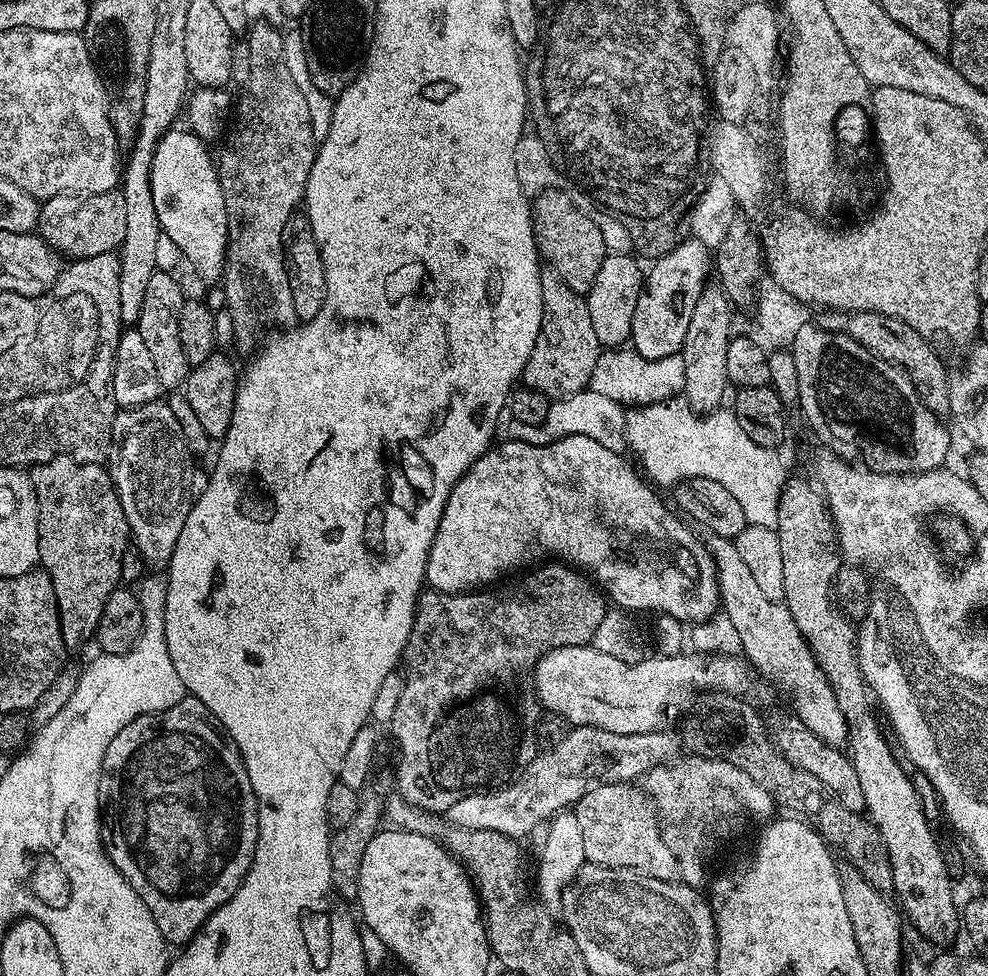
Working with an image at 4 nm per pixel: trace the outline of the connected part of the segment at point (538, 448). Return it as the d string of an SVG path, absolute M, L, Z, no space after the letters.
M568 436L548 445L527 445L526 442L509 439L505 439L503 443L497 443L484 452L482 458L478 458L478 462L474 462L470 470L462 474L462 478L458 478L454 490L450 490L446 498L446 506L442 510L442 518L438 522L438 530L434 534L434 542L430 546L430 554L424 571L424 579L429 589L438 592L475 592L485 586L495 585L497 583L495 580L499 576L504 576L507 572L530 563L531 560L543 561L545 559L543 556L549 552L552 555L549 557L559 558L594 578L595 583L606 593L607 599L611 603L612 600L616 603L613 605L617 609L631 610L636 614L640 614L640 611L652 612L651 614L669 616L681 622L699 622L717 615L721 607L720 587L716 581L716 559L709 554L707 543L703 539L699 540L687 528L689 525L671 507L668 509L660 501L660 496L656 493L659 491L635 467L632 469L623 460L625 457L621 453L608 450L591 438L580 436Z

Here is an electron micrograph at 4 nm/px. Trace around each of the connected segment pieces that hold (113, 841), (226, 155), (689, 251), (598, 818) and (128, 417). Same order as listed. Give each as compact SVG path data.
M185 695L183 700L177 704L170 704L166 710L161 712L151 712L149 716L140 716L134 722L130 722L118 734L114 734L114 742L104 755L104 767L102 769L102 788L106 795L102 800L102 823L100 825L100 837L104 839L104 853L114 862L114 866L130 882L130 886L146 902L146 910L158 922L158 930L162 930L165 940L172 946L183 946L199 932L201 926L244 884L246 874L252 865L252 859L256 853L256 843L258 842L258 806L256 805L256 795L250 786L250 778L246 774L244 760L240 756L240 751L236 748L236 743L230 739L228 732L220 724L206 706L202 706L200 700L193 696Z
M268 22L253 23L246 33L246 43L250 50L250 78L246 85L248 93L241 98L237 108L235 105L234 119L227 133L228 141L224 144L224 153L218 156L218 169L225 196L226 218L229 219L222 277L224 304L232 319L232 332L236 335L237 346L242 351L251 353L269 330L297 323L294 298L290 295L288 266L284 258L284 227L293 212L301 207L306 182L310 178L310 166L314 166L318 151L318 142L310 126L310 110L306 107L306 98L302 98L302 90L294 86L294 78L290 78L290 70L286 70L281 29L276 29L276 26Z
M695 238L685 239L683 242L676 245L674 250L670 250L664 256L661 256L659 261L651 265L650 271L647 273L644 282L644 291L640 293L638 298L638 306L634 310L634 326L632 327L632 338L630 341L631 347L638 354L642 354L644 358L650 358L651 360L657 360L658 358L666 358L667 356L675 356L684 347L684 339L686 338L686 326L690 326L690 314L694 314L694 306L698 306L698 298L702 294L702 290L709 283L708 270L710 274L710 249L705 244L701 244L699 240Z
M632 782L599 784L574 806L582 833L584 859L589 864L638 872L659 880L676 880L680 867L666 846L660 829L662 820L652 797Z
M167 402L120 408L117 411L112 423L112 448L108 452L106 467L112 474L116 493L122 502L131 543L144 555L145 565L167 565L174 554L174 546L178 546L178 534L182 534L182 526L186 526L186 518L194 499L192 459L194 453L182 434L182 426L178 426L178 418L174 418Z

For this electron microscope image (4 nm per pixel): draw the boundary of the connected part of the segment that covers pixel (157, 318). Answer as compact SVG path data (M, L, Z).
M158 270L146 285L146 298L142 298L142 314L136 319L135 331L142 334L142 342L154 361L154 370L158 370L158 382L161 389L176 390L188 378L190 365L186 353L182 350L182 338L178 338L178 322L180 311L186 299L186 293L180 284L171 276L171 271Z

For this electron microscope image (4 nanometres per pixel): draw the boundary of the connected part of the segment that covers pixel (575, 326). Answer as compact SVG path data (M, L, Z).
M544 266L540 269L542 278L542 326L538 338L534 342L534 350L530 350L530 358L522 373L522 380L529 388L536 389L549 398L567 398L588 388L590 374L594 374L594 362L602 354L602 345L598 342L598 334L594 334L594 325L590 322L590 310L585 297L579 296L570 286L566 286L566 278L558 274L558 270Z

